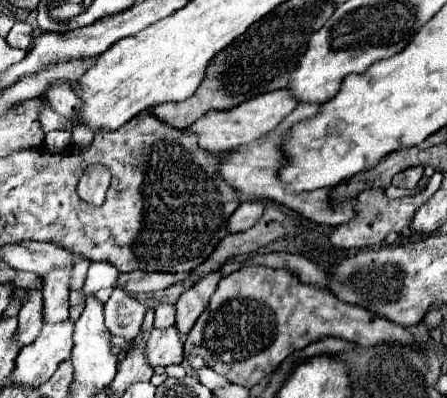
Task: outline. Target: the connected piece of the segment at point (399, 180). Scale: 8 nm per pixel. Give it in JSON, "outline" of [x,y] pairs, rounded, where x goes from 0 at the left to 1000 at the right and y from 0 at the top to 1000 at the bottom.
{"outline":[[[917,420],[917,425],[881,440],[877,465],[895,470],[895,475],[926,475],[935,465],[935,455],[944,450],[944,435],[949,435],[949,420]]]}

